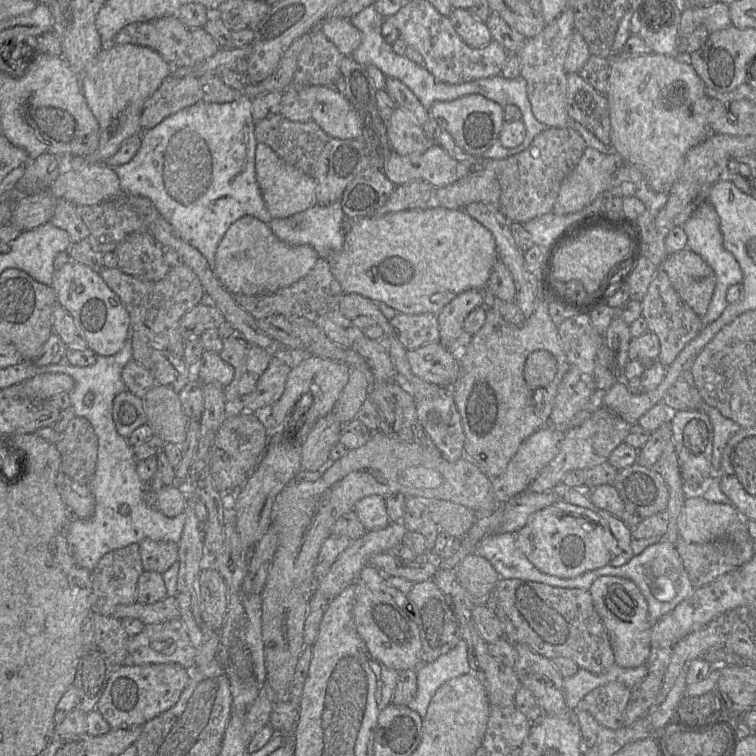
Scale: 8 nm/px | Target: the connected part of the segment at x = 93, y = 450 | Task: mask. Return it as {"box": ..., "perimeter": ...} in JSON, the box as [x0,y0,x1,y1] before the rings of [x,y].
{"box":[55,415,98,484],"perimeter":[[[74,415],[55,445],[61,455],[63,473],[88,484],[95,472],[98,453],[98,438],[92,424]]]}

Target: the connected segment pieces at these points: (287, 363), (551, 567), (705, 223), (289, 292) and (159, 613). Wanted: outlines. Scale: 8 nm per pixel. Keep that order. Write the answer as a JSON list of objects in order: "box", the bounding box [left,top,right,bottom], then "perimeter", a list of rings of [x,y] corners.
[{"box":[241,347,307,411],"perimeter":[[[287,347],[272,354],[271,361],[260,376],[253,392],[246,394],[241,403],[246,411],[255,411],[261,407],[271,406],[282,396],[288,375],[298,359],[307,353],[298,353]]]},{"box":[515,499,616,578],"perimeter":[[[562,499],[535,512],[515,533],[516,546],[541,572],[559,578],[574,578],[610,563],[616,540],[605,519],[596,512]]]},{"box":[682,200,743,328],"perimeter":[[[704,200],[693,211],[689,219],[682,225],[687,236],[687,248],[697,253],[713,269],[716,285],[707,312],[701,317],[702,328],[715,321],[728,306],[727,290],[730,286],[743,282],[743,273],[738,261],[723,246],[719,216],[710,202]]]},{"box":[234,257,364,348],"perimeter":[[[319,257],[314,267],[301,279],[290,286],[266,295],[234,296],[236,302],[256,319],[274,315],[285,317],[304,317],[318,326],[334,343],[351,348],[353,343],[364,336],[363,330],[352,324],[340,311],[340,300],[344,292],[340,283],[334,277],[329,259]]]},{"box":[112,595,181,625],"perimeter":[[[167,595],[153,604],[143,604],[137,601],[130,605],[118,605],[112,616],[120,620],[135,618],[148,625],[171,621],[180,618],[181,615],[177,597]]]}]

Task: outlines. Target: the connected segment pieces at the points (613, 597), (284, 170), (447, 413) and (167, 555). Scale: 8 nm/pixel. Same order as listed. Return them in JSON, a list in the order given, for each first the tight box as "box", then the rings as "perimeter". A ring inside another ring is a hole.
[{"box":[589,575,652,668],"perimeter":[[[606,575],[598,577],[592,583],[589,593],[608,632],[615,663],[623,668],[645,664],[652,648],[652,625],[649,622],[647,601],[638,586],[627,577]]]},{"box":[255,142,316,218],"perimeter":[[[258,142],[255,152],[255,171],[266,207],[273,218],[288,217],[316,204],[316,181],[301,169],[285,162],[274,150]]]},{"box":[416,389,465,462],"perimeter":[[[451,389],[439,398],[417,400],[416,411],[418,422],[445,460],[455,462],[464,456],[465,433]]]},{"box":[139,538,179,574],"perimeter":[[[145,538],[139,547],[144,570],[163,574],[178,560],[179,543]]]}]

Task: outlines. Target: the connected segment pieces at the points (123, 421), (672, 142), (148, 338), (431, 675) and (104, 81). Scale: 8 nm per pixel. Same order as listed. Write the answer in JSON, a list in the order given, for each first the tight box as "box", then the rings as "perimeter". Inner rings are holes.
[{"box":[112,389,147,438],"perimeter":[[[127,389],[118,393],[113,399],[112,418],[118,433],[127,438],[147,422],[143,399]]]},{"box":[605,53,710,193],"perimeter":[[[657,53],[635,57],[613,54],[610,57],[605,97],[609,104],[611,146],[615,152],[641,171],[648,187],[655,192],[669,193],[679,175],[687,152],[710,136],[707,121],[710,98],[705,92],[705,84],[687,58]]]},{"box":[99,264,206,357],"perimeter":[[[181,264],[171,268],[159,281],[138,279],[118,267],[103,268],[99,274],[125,305],[130,317],[131,332],[137,332],[140,338],[154,348],[167,350],[178,357],[183,356],[185,340],[180,333],[180,320],[206,295],[201,281],[190,267]]]},{"box":[409,638,471,718],"perimeter":[[[461,638],[452,650],[418,668],[417,693],[409,708],[424,718],[436,691],[447,681],[468,673],[471,673],[468,646]]]},{"box":[80,43,171,163],"perimeter":[[[111,43],[97,53],[80,76],[85,100],[99,124],[98,148],[84,157],[88,162],[106,163],[126,139],[141,132],[143,106],[170,73],[171,64],[149,47]]]}]

